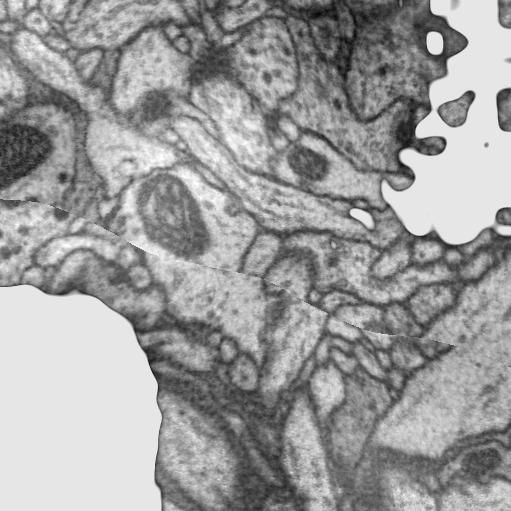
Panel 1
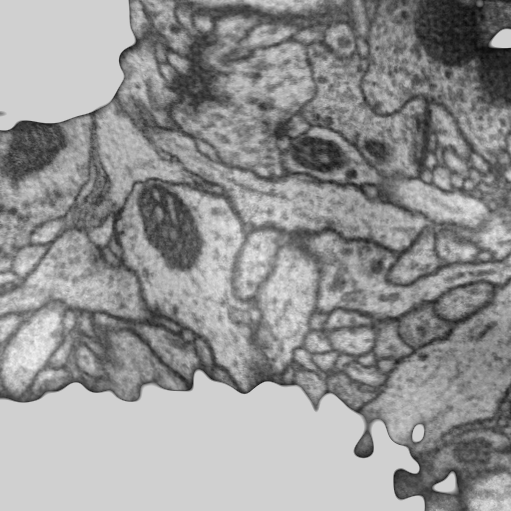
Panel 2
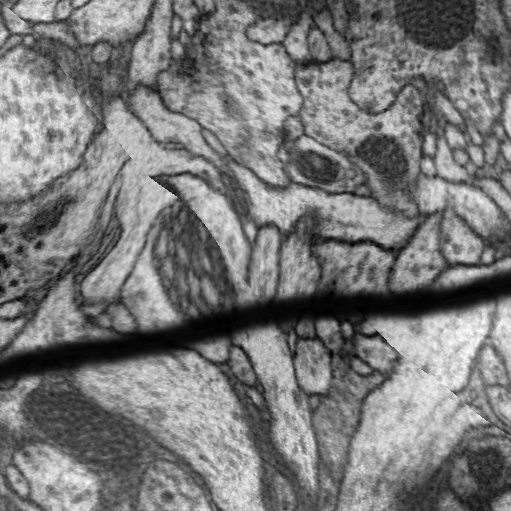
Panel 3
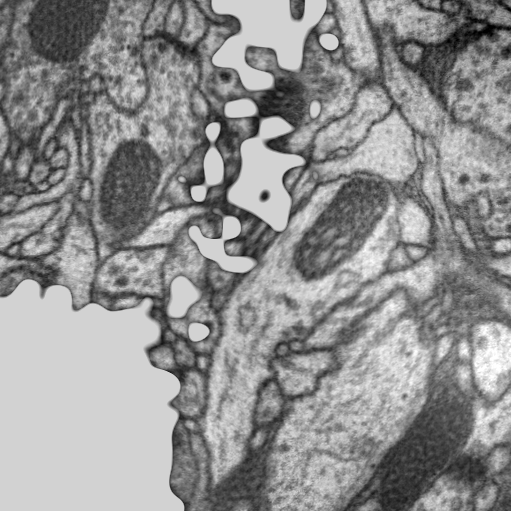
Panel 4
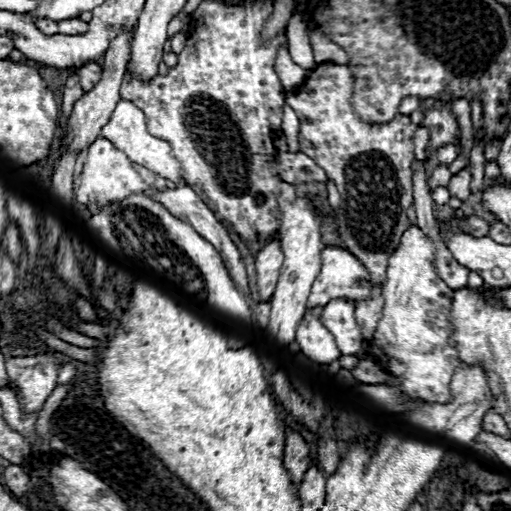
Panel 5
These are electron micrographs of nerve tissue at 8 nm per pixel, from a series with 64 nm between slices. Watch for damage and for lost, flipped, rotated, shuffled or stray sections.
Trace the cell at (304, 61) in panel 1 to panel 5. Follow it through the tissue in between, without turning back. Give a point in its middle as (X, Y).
(372, 166)

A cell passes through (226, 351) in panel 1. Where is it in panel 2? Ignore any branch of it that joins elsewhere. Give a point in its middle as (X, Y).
(206, 355)

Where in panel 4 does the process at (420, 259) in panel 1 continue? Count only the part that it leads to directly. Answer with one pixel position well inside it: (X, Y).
(40, 244)

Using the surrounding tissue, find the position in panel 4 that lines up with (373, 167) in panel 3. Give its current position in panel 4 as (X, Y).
(146, 185)

